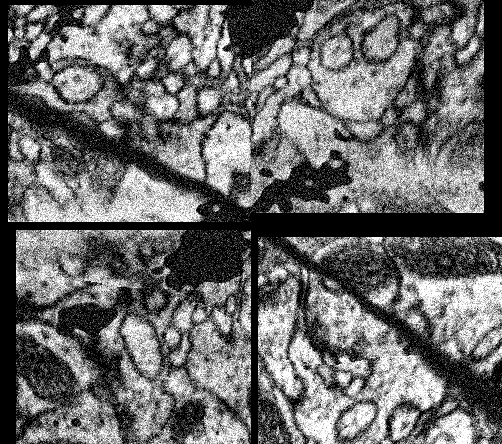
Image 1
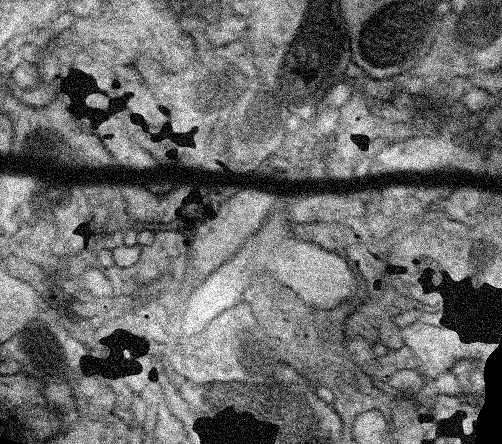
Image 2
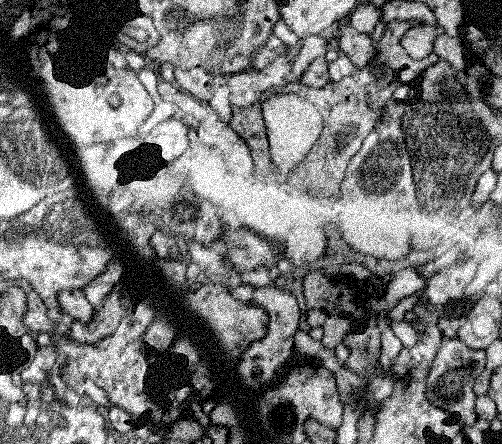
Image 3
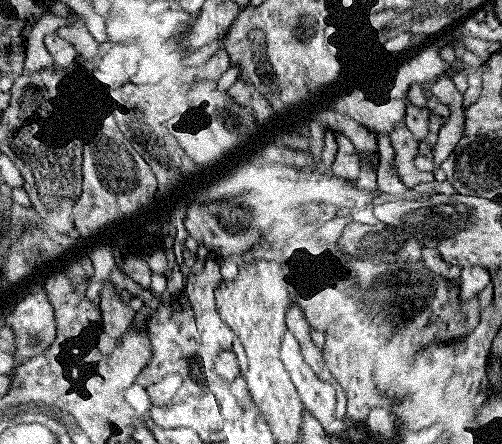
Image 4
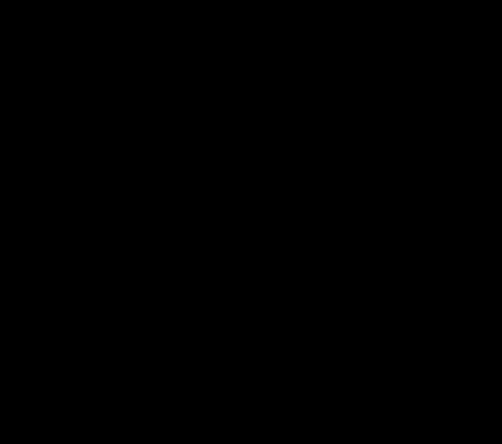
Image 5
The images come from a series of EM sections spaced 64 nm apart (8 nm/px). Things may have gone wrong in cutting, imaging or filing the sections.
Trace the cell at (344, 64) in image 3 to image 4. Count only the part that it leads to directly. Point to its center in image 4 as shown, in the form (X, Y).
(146, 75)

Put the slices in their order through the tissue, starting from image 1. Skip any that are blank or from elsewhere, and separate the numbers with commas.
1, 2, 3, 4

